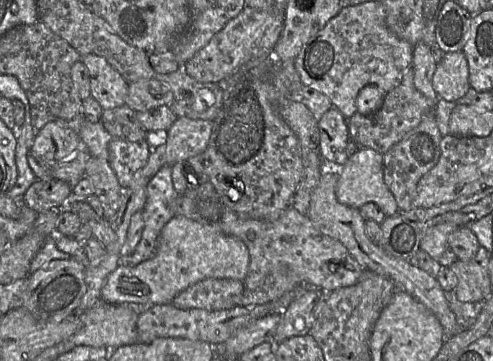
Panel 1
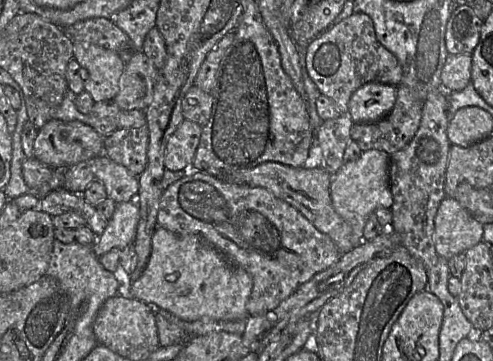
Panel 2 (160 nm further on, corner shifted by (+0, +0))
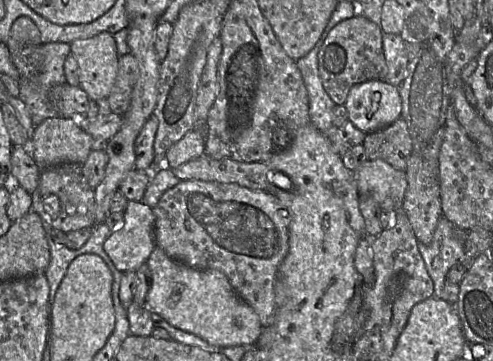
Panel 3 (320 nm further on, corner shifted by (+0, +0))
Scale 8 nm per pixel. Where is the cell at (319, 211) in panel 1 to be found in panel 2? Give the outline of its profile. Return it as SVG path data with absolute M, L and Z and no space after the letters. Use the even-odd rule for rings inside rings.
M315 160L300 168L277 162L265 162L253 168L236 170L226 175L226 180L229 182L264 188L296 208L318 231L328 235L343 254L354 248L352 229L332 205L331 179L332 172L324 165L318 165Z

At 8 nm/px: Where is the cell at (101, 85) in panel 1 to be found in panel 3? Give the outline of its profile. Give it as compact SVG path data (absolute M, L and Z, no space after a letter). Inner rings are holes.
M102 32L70 44L79 68L80 87L90 100L107 99L114 85L119 55L112 34Z

